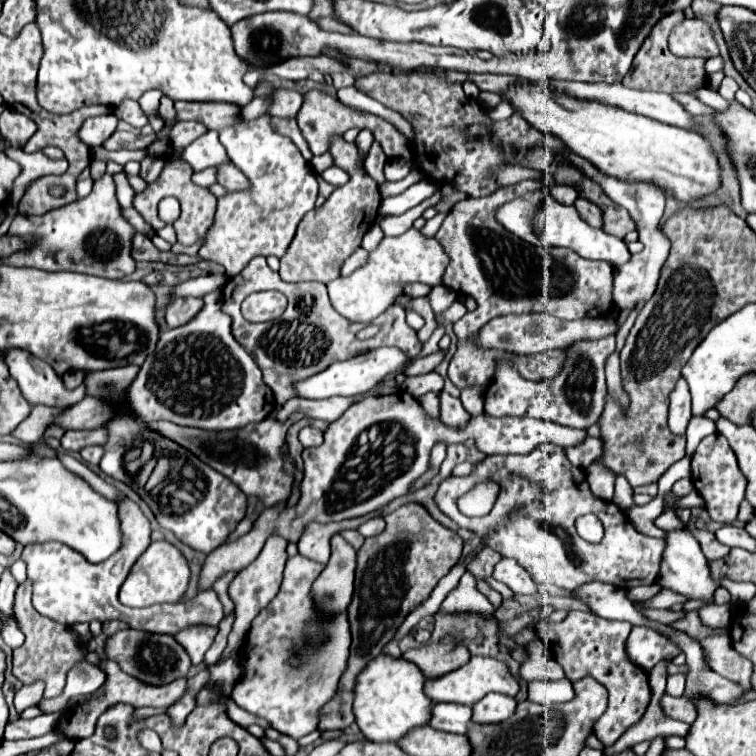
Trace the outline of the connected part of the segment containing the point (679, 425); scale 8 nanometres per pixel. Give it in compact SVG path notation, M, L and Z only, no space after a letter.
M680 378L678 384L676 384L676 388L674 388L672 394L670 394L670 416L668 416L668 426L670 426L672 434L684 436L690 418L692 418L692 410L690 410L690 392L688 392L688 384L684 382L684 378Z

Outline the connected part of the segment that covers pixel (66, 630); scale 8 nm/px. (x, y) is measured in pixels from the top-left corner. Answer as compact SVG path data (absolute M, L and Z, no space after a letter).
M22 582L16 590L16 598L14 598L14 612L16 618L22 626L22 632L26 636L26 642L14 650L12 656L12 674L24 684L32 684L36 680L42 680L46 684L44 696L52 698L58 696L66 684L66 677L69 670L78 662L86 657L82 652L82 644L78 638L72 635L70 626L64 626L60 622L54 622L42 614L38 614L32 606L32 586L30 582Z

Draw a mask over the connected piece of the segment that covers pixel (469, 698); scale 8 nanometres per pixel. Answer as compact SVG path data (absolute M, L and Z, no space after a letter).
M472 656L468 666L454 670L448 674L448 678L436 678L436 682L426 680L426 694L432 698L432 702L456 702L456 704L466 704L474 706L478 700L482 700L488 692L500 692L508 696L516 696L520 692L518 680L508 672L508 666L502 664L496 658L484 658L484 656Z

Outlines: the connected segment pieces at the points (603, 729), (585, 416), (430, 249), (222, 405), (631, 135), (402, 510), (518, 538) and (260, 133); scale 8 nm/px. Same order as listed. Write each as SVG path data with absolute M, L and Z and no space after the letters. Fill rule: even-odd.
M568 612L566 620L554 624L548 620L538 622L538 634L542 640L546 640L556 656L556 662L562 666L564 674L574 682L584 676L592 676L602 686L606 686L610 700L608 708L602 714L602 718L596 722L594 734L604 746L612 746L626 730L628 726L634 726L642 720L648 704L650 704L650 684L648 674L636 666L626 652L626 640L632 632L630 622L618 622L618 620L606 620L592 612Z
M600 338L592 342L576 342L568 348L568 362L564 372L548 382L532 382L518 374L510 360L498 360L492 382L484 390L484 412L490 416L528 416L548 420L568 428L588 430L598 422L606 404L606 378L604 366L614 352L614 338Z
M410 228L400 236L384 236L376 250L368 254L368 262L354 270L350 276L340 276L328 284L332 306L352 322L372 322L388 306L404 294L404 286L412 282L438 286L442 274L450 262L450 256L444 252L442 244L434 238L424 236L420 230Z
M210 292L204 298L202 310L186 324L164 330L156 350L146 358L144 366L140 368L136 380L128 390L128 402L132 412L144 422L158 422L168 420L178 426L192 426L202 430L236 430L244 428L246 424L264 420L274 410L274 394L264 384L262 374L254 358L246 352L240 342L232 336L232 318L222 312L220 292Z
M546 82L520 86L520 90L506 94L506 98L534 128L558 136L574 154L620 182L654 184L684 204L710 196L722 186L718 156L712 144L694 130L662 124L600 102L580 102L566 94L552 94Z
M418 502L400 506L386 514L384 520L384 532L368 538L358 550L354 598L348 610L352 646L348 668L338 684L340 692L354 690L358 674L368 662L382 654L382 648L394 638L408 612L430 596L438 580L450 572L462 554L462 538L434 520Z
M544 442L540 446L536 446L536 450L532 450L530 454L502 454L502 456L486 456L484 460L480 460L476 464L474 474L458 478L458 476L450 476L446 478L436 494L436 502L440 506L440 510L444 514L448 514L460 528L466 528L476 532L478 536L486 536L494 530L492 538L488 540L488 546L494 548L496 552L500 552L506 558L516 558L520 562L520 566L524 566L530 576L534 578L534 582L540 584L554 584L566 590L576 590L584 584L590 582L606 582L612 584L616 588L628 590L632 586L640 586L640 584L654 584L658 580L660 574L660 564L662 564L662 554L666 550L666 540L662 538L650 538L640 534L628 520L628 516L614 504L614 502L604 502L600 498L596 498L586 482L586 472L582 468L576 468L568 458L564 448ZM492 480L500 486L498 498L494 502L494 508L480 518L464 516L456 502L460 496L464 496L468 492L468 486L476 486L480 482ZM582 514L596 514L602 524L604 524L604 538L598 544L590 544L586 540L582 540L576 532L576 518Z
M176 102L176 122L198 121L208 129L219 132L232 164L242 170L248 178L250 188L240 192L226 192L218 198L216 222L208 242L200 248L204 260L218 262L226 268L226 276L232 278L250 262L252 256L284 256L284 250L294 238L296 226L308 210L314 210L318 196L318 178L314 168L302 158L300 150L292 140L278 136L270 128L270 116L258 120L245 121L240 118L238 106L228 106L224 102Z

